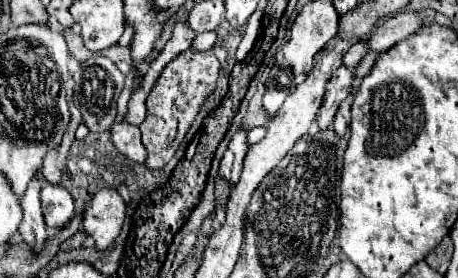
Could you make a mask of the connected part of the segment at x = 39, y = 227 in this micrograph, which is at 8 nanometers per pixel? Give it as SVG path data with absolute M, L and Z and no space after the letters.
M33 177L29 183L21 207L23 207L23 221L19 225L21 237L39 253L47 241L47 231L45 231L45 221L41 213L41 201L39 201L39 191L43 187L43 177Z

